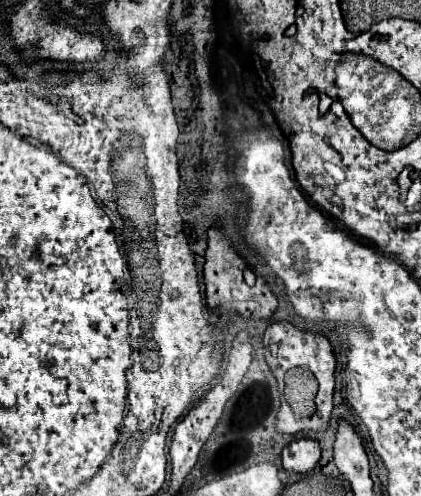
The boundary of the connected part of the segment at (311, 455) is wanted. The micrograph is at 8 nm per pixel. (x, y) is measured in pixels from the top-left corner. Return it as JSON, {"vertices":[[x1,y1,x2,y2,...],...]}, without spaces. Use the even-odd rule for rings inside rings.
{"vertices":[[297,439,289,443,281,453,283,469,289,473,299,473,299,475,313,471,319,463,319,457,321,457,319,443,311,439]]}

